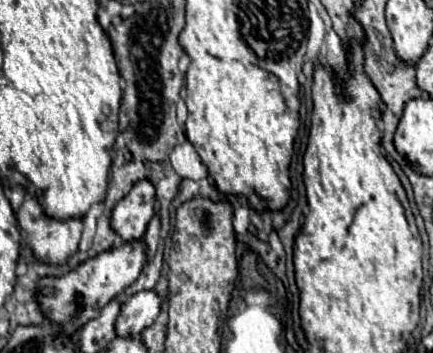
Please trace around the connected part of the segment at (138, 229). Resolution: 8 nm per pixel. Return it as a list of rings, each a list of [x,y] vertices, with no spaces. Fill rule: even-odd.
[[[139,180],[133,184],[129,194],[115,206],[111,226],[125,242],[139,240],[143,238],[147,224],[155,214],[153,206],[155,206],[155,186],[149,180]]]

